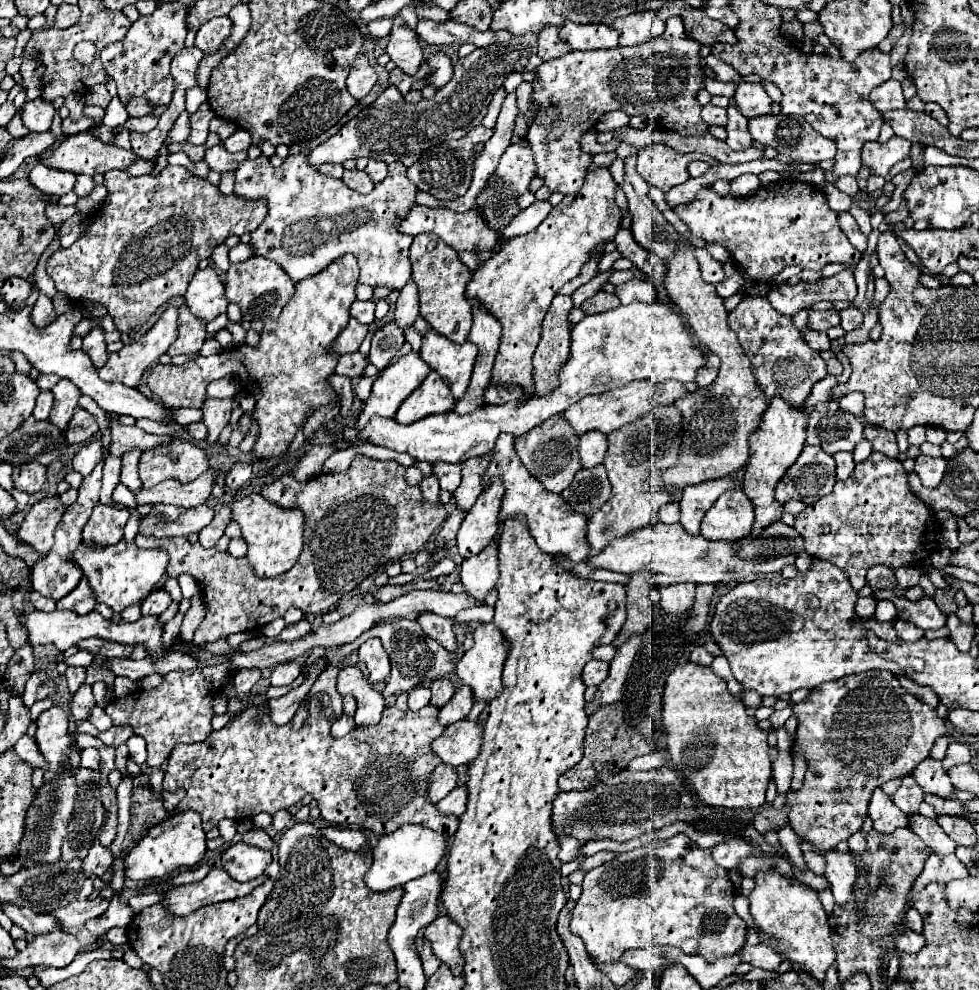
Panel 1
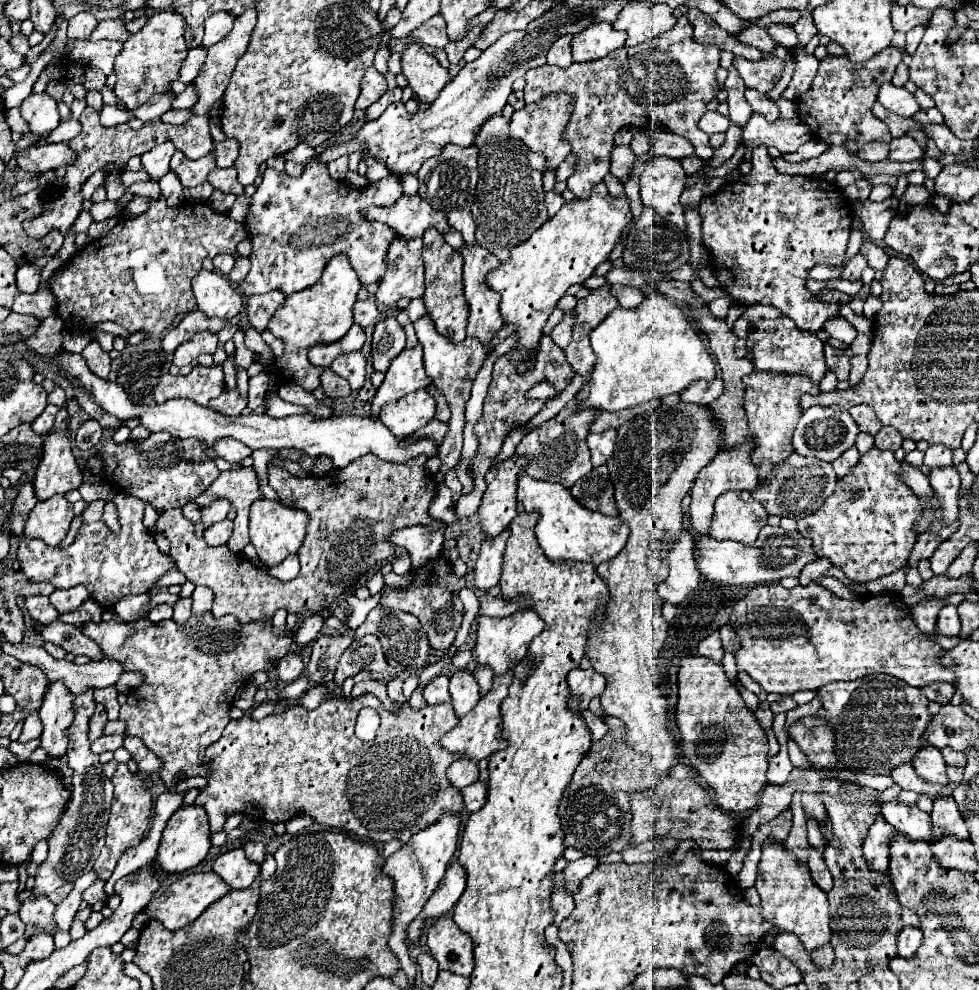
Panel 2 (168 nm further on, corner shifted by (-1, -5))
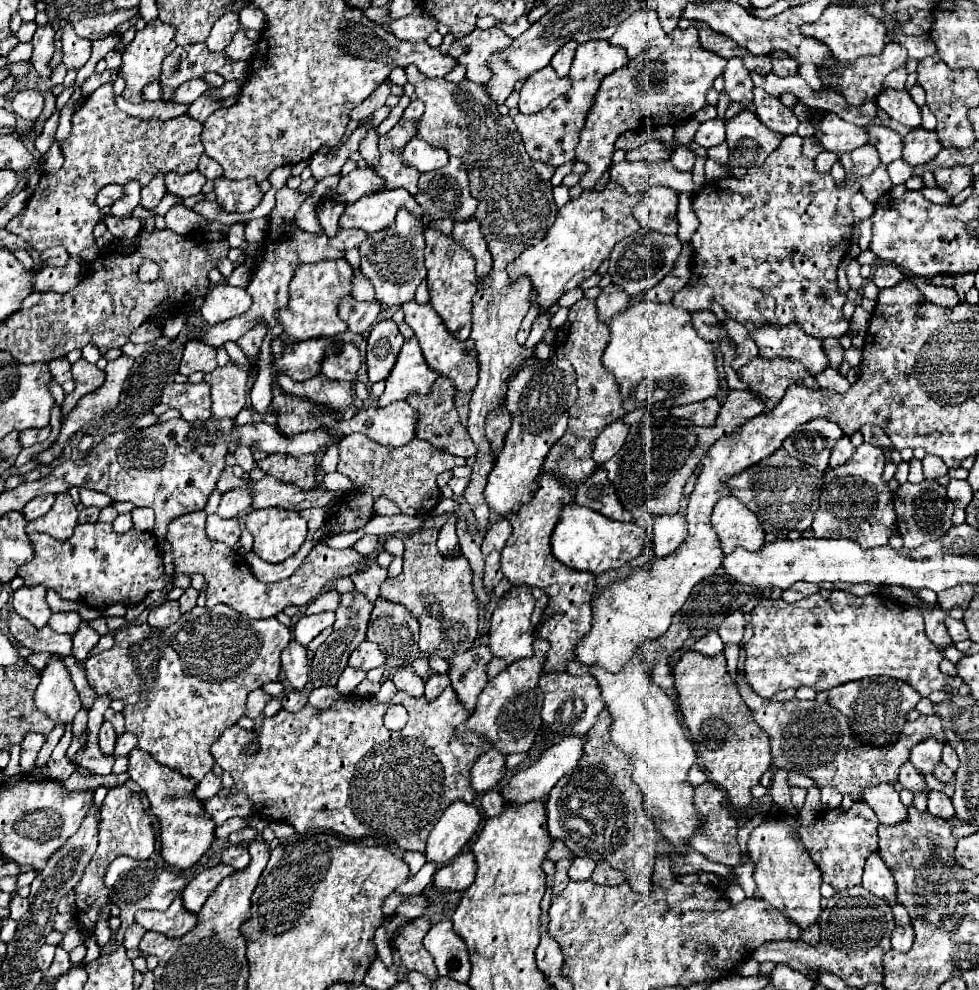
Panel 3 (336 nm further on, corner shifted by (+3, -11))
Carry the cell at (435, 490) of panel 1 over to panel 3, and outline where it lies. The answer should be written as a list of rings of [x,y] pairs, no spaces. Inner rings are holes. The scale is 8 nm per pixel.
[[[407,302],[401,306],[401,310],[405,312],[405,322],[413,328],[415,338],[421,344],[423,356],[427,360],[427,366],[431,370],[435,370],[437,374],[449,378],[455,386],[455,400],[467,400],[467,396],[471,394],[471,390],[477,384],[477,372],[479,372],[479,360],[477,360],[477,350],[475,350],[475,342],[469,340],[453,340],[453,336],[445,330],[445,324],[441,322],[439,314],[433,310],[433,306],[429,304],[417,304],[417,302]]]

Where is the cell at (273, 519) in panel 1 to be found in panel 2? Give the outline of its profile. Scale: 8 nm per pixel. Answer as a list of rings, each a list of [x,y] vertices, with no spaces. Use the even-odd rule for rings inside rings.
[[[273,500],[253,502],[251,516],[249,516],[249,534],[259,560],[267,566],[277,566],[289,554],[295,554],[305,538],[307,522],[309,522],[309,516],[299,508],[285,508],[281,502],[273,502]]]

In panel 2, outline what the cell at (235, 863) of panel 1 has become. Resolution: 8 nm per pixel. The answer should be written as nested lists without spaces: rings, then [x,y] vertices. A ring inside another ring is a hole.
[[[237,848],[237,850],[229,850],[229,852],[221,854],[213,862],[213,872],[223,882],[231,884],[231,888],[241,890],[241,888],[249,888],[251,886],[251,882],[259,874],[259,866],[253,864],[251,860],[247,860],[245,852],[241,848]]]

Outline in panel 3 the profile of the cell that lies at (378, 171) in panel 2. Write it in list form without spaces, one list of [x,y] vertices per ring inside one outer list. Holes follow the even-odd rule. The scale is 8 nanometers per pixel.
[[[369,130],[369,134],[363,138],[363,142],[359,146],[359,154],[367,162],[367,166],[373,166],[373,168],[379,166],[379,150],[377,150],[377,134],[375,134],[375,130]]]

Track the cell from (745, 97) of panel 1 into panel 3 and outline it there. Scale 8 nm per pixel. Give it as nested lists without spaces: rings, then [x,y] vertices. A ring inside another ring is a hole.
[[[763,88],[753,90],[753,104],[757,110],[757,118],[769,128],[779,134],[795,134],[799,120],[791,112],[791,108],[783,106],[779,98],[767,94]]]

